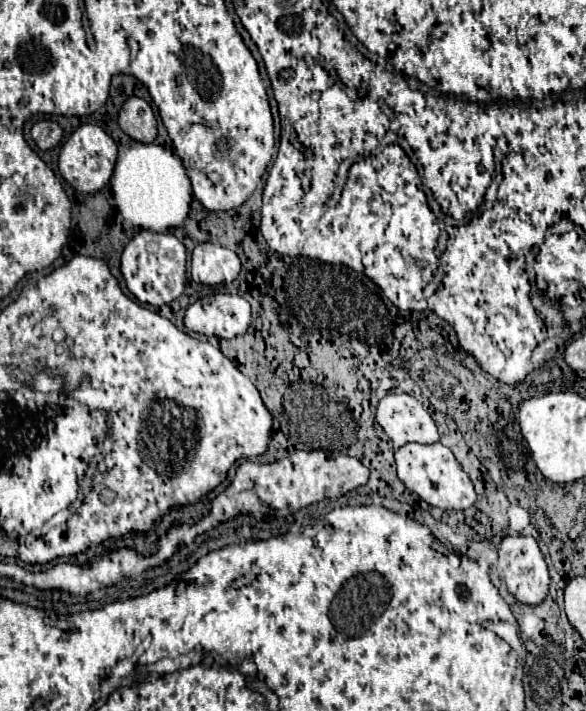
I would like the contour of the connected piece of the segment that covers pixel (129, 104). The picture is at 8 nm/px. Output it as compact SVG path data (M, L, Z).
M128 97L120 109L118 123L126 135L136 141L154 141L156 139L156 117L148 101L140 97Z

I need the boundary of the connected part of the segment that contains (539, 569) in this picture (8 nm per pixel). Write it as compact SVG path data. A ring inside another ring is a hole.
M506 535L498 547L498 573L500 579L508 585L508 591L526 605L538 605L548 595L550 575L546 557L538 547L538 541L534 537L524 535Z

